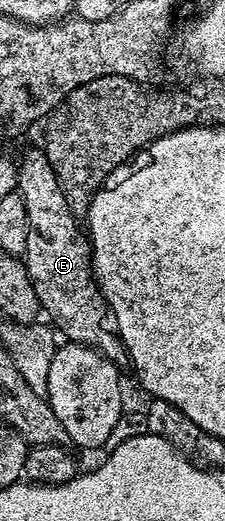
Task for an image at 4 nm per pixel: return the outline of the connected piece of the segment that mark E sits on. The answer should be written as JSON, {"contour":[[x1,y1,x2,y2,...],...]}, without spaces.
{"contour":[[44,147,29,148,22,154,17,164,17,191,27,206,29,223,23,259,31,286,35,286,41,303,41,312,53,319,54,326,65,335,66,341,88,344,108,360,120,361,125,356,125,347,107,323,107,305,97,279,93,277,93,250,88,235,82,225,81,228,77,225,78,217,69,209,65,191,61,189,59,178,55,178]]}

